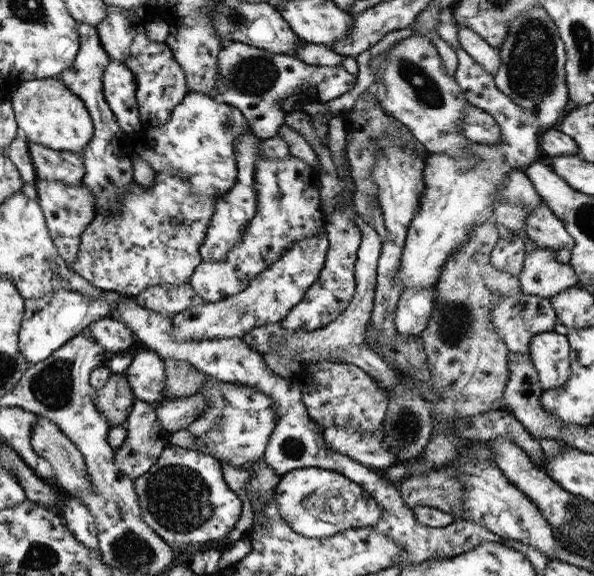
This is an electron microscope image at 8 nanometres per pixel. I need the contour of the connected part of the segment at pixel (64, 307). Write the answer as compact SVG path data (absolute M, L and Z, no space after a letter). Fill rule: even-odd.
M64 289L40 298L25 298L27 312L22 318L19 330L19 349L22 356L27 357L30 365L45 361L60 347L66 346L84 328L109 316L112 308L116 309L116 305L122 303L122 299L128 296L119 292L104 292L104 294L105 298L92 298L78 291Z

